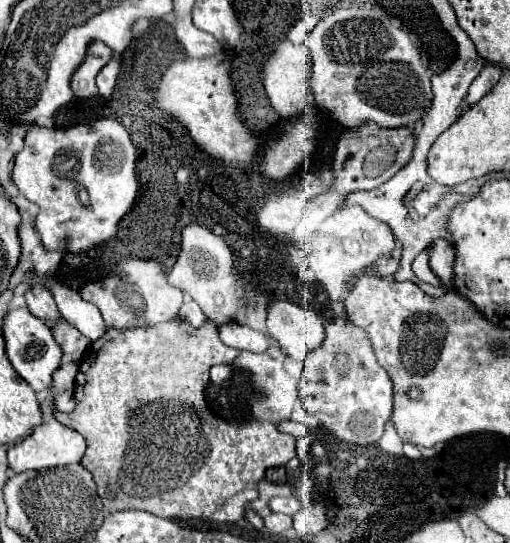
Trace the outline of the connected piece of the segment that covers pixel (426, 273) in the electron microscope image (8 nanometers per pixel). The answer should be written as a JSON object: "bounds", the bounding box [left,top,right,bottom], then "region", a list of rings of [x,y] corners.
{"bounds":[414,249,440,285],"region":[[[426,249],[416,257],[414,271],[416,271],[416,275],[418,275],[422,281],[432,283],[432,285],[440,285],[440,281],[436,279],[436,275],[434,275],[434,273],[430,271],[430,267],[428,267],[428,251],[426,251]]]}

